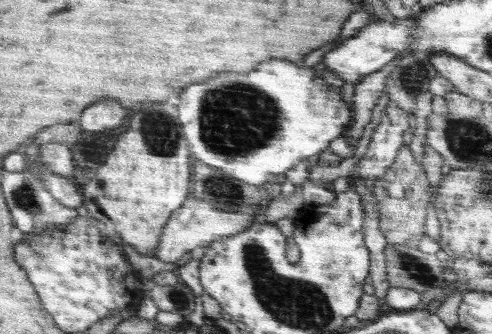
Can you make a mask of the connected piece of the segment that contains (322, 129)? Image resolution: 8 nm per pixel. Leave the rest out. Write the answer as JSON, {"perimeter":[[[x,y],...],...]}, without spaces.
{"perimeter":[[[271,59],[265,61],[263,65],[259,65],[259,69],[251,71],[251,73],[219,73],[213,79],[207,79],[203,83],[197,85],[189,85],[187,89],[183,89],[183,93],[179,95],[179,117],[183,117],[183,129],[187,129],[187,141],[191,141],[191,149],[195,149],[195,157],[207,166],[223,169],[225,173],[233,175],[235,179],[243,181],[249,185],[263,185],[269,181],[275,180],[279,174],[285,174],[292,168],[306,161],[311,155],[321,154],[321,151],[337,137],[341,137],[343,131],[347,129],[349,121],[351,121],[352,109],[347,109],[348,103],[344,101],[339,90],[335,90],[333,86],[329,86],[322,76],[317,73],[313,67],[303,67],[303,65],[295,65],[287,59]]]}

